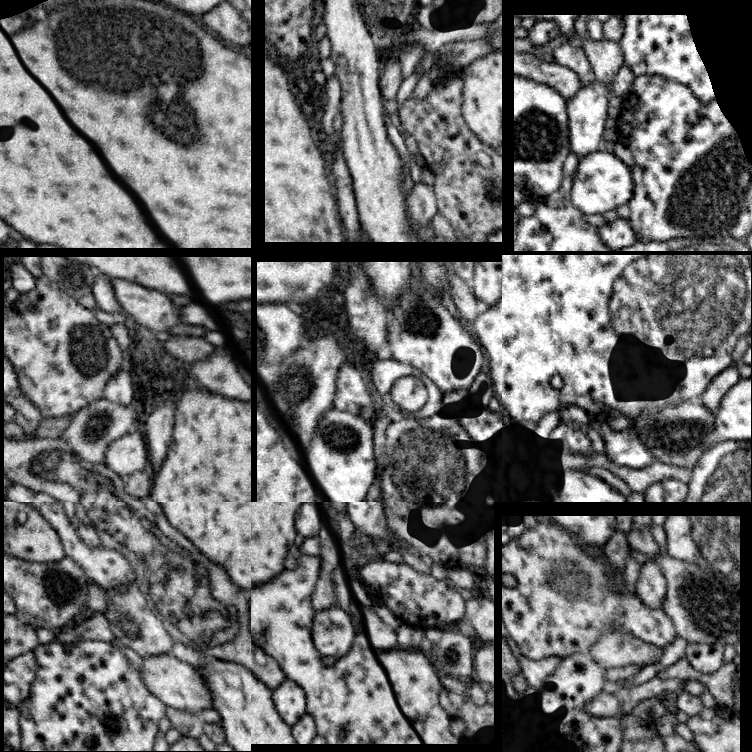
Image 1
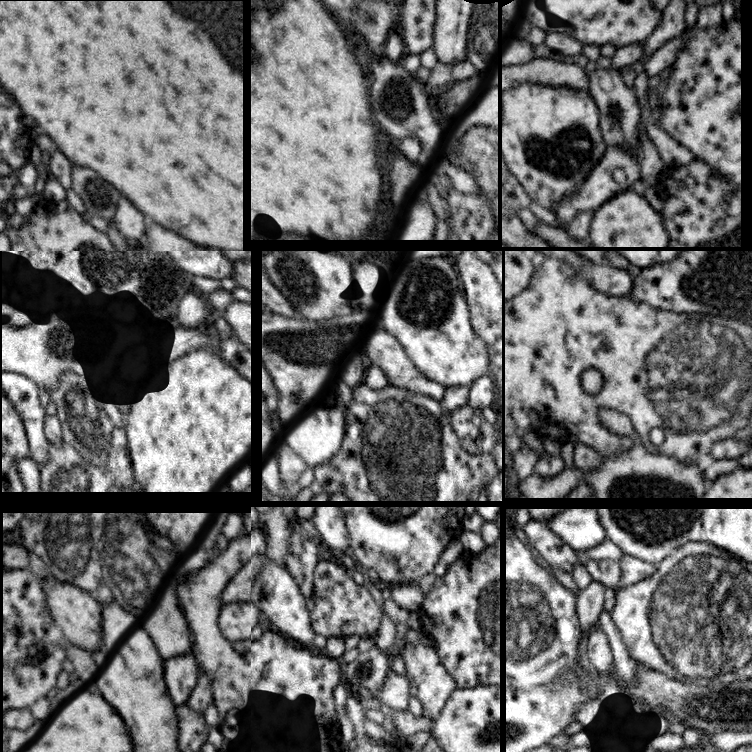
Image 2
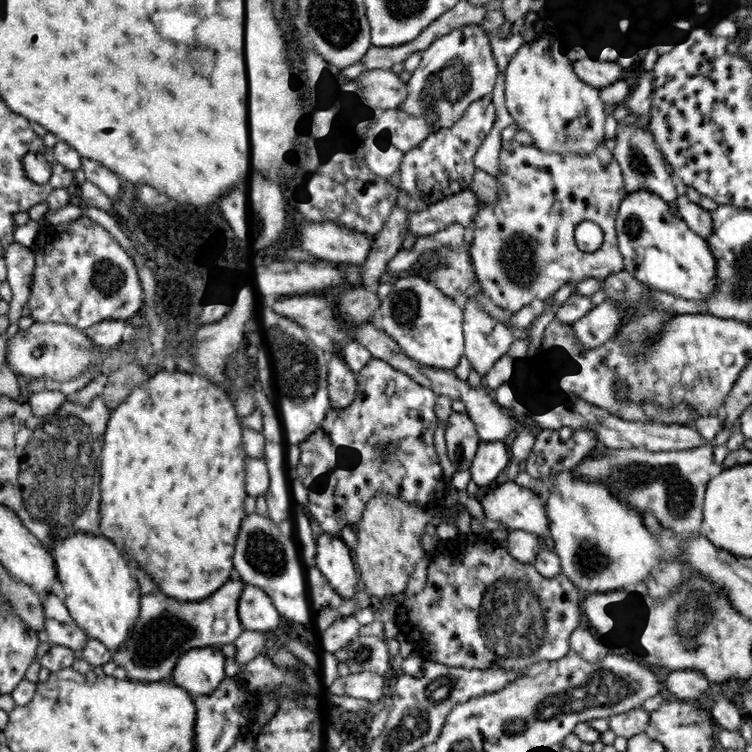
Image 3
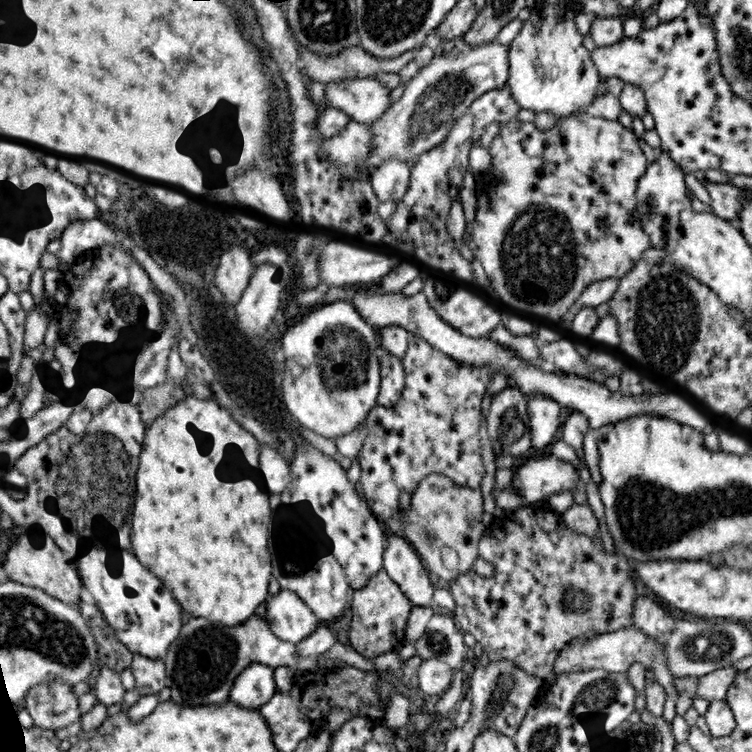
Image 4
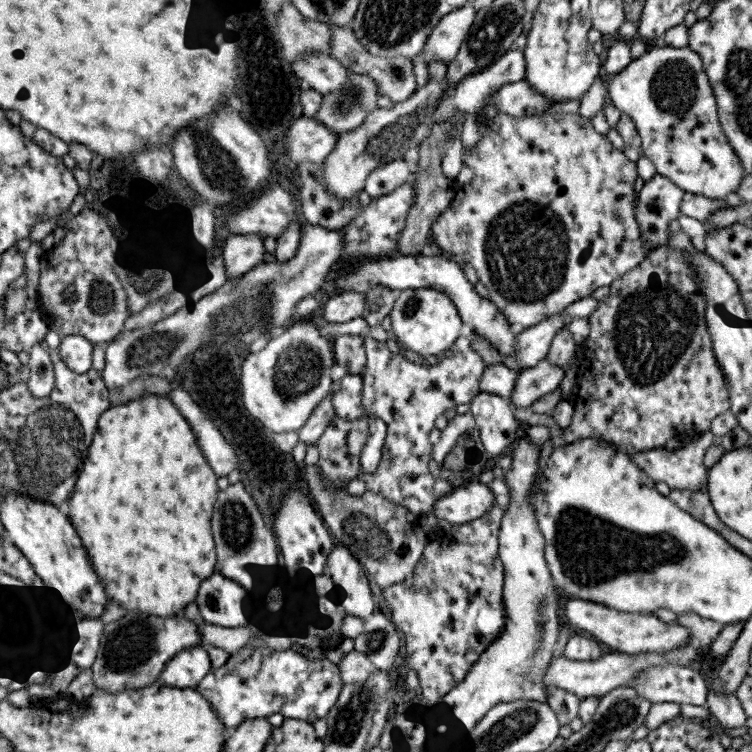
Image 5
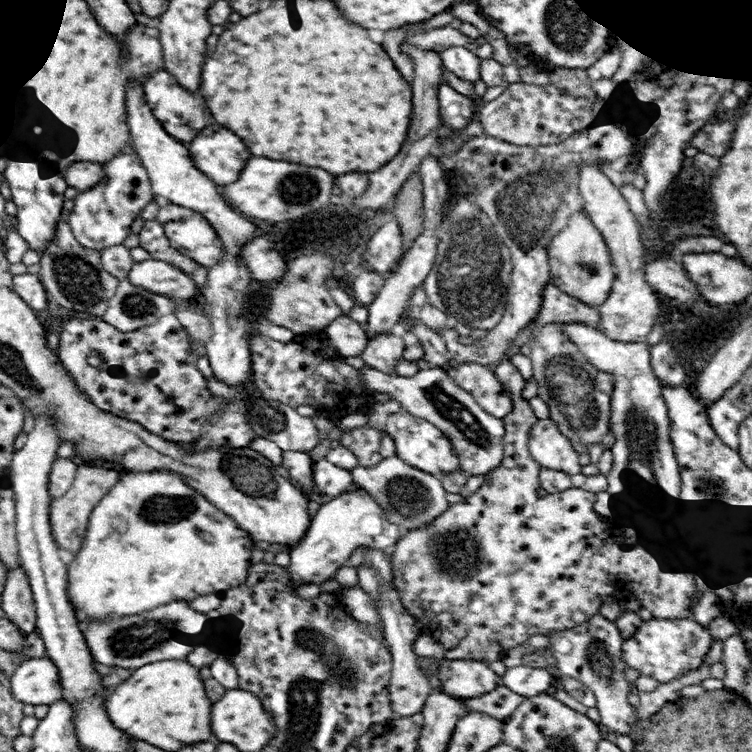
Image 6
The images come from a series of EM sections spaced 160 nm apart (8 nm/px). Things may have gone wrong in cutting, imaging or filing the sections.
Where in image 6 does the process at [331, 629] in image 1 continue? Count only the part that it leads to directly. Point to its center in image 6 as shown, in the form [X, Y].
[221, 155]

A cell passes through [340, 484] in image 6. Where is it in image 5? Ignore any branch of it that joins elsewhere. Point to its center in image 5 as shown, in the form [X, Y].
[497, 429]

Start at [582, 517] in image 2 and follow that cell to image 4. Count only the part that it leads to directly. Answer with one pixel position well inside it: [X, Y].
[534, 480]

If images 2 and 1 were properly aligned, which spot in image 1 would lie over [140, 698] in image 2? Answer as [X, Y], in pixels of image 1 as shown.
[253, 734]

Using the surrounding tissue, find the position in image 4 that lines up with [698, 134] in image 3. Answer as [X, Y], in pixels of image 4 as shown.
[706, 106]

